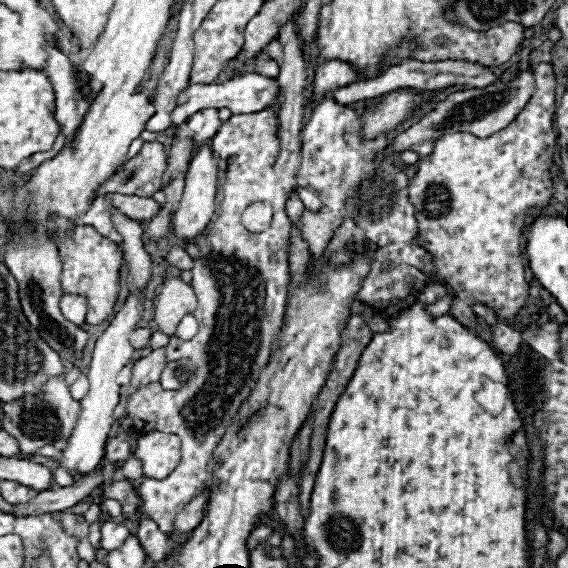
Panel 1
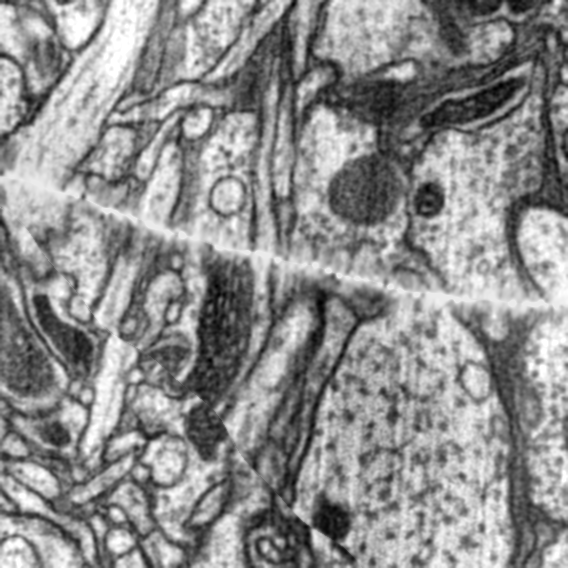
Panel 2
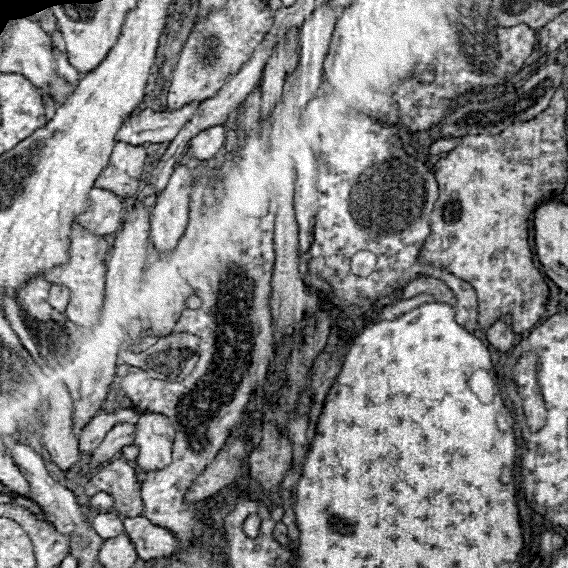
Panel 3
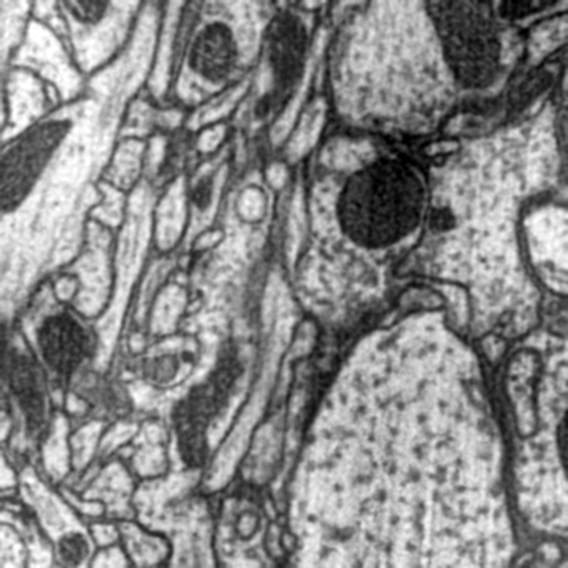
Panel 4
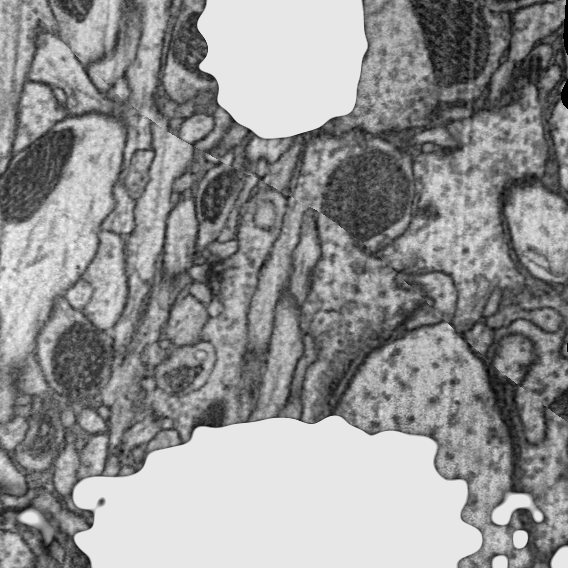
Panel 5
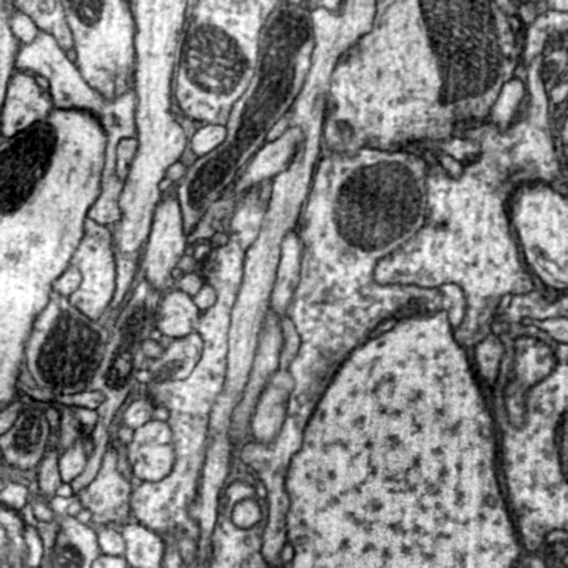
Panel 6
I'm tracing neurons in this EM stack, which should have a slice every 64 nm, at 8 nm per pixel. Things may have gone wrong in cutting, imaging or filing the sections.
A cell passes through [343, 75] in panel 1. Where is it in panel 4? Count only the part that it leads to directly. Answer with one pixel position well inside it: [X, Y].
[304, 139]

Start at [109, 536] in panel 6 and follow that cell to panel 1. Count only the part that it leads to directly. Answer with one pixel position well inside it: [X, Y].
[114, 535]

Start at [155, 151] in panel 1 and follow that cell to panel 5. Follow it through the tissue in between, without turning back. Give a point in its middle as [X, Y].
[138, 176]

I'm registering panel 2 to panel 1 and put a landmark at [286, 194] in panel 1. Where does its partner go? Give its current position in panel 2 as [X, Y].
[254, 174]

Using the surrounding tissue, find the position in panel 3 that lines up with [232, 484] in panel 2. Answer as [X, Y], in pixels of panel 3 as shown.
[219, 467]

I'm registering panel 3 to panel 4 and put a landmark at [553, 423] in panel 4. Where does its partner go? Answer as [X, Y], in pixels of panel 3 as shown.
[559, 418]

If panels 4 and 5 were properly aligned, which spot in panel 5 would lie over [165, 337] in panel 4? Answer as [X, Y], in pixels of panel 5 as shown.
[178, 347]

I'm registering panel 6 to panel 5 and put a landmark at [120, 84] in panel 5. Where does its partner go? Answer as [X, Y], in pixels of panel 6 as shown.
[133, 94]

